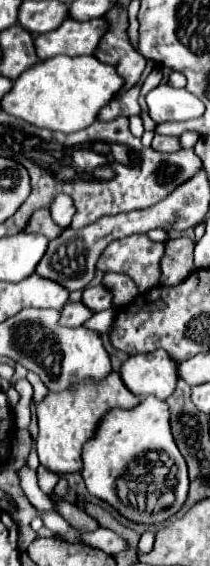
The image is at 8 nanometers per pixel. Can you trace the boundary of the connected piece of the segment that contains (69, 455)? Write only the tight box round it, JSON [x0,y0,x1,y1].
[36,371,140,475]

